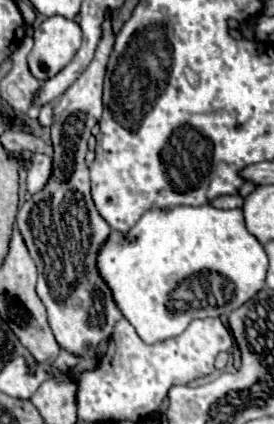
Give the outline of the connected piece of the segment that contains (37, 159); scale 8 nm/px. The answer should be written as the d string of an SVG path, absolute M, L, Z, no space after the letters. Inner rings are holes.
M34 154L30 168L28 168L28 176L26 176L26 188L30 194L36 194L44 188L44 184L48 182L52 174L52 158L44 156L44 154Z

